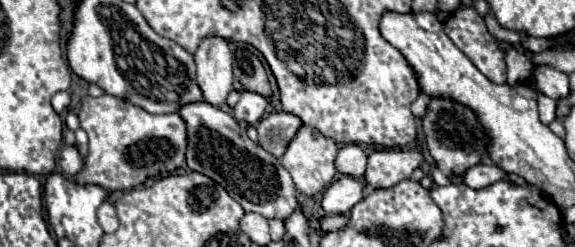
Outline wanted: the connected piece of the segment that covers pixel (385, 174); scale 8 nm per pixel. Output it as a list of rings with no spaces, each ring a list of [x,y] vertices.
[[[376,150],[368,156],[366,182],[372,188],[388,188],[412,176],[422,162],[422,154],[414,150]]]

